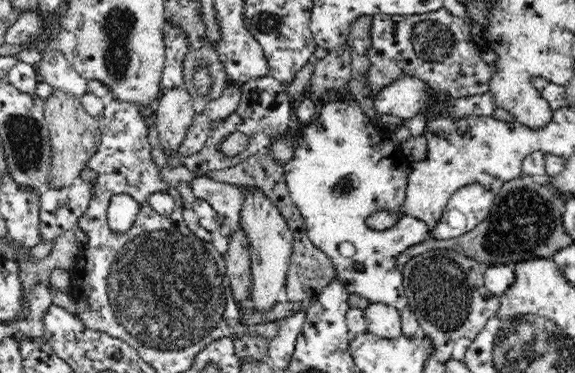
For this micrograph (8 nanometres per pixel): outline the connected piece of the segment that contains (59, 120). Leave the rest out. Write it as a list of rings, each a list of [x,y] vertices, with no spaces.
[[[55,90],[45,101],[44,117],[51,143],[49,184],[53,191],[61,191],[80,180],[89,158],[97,152],[101,131],[98,130],[98,119],[85,111],[79,98]]]

